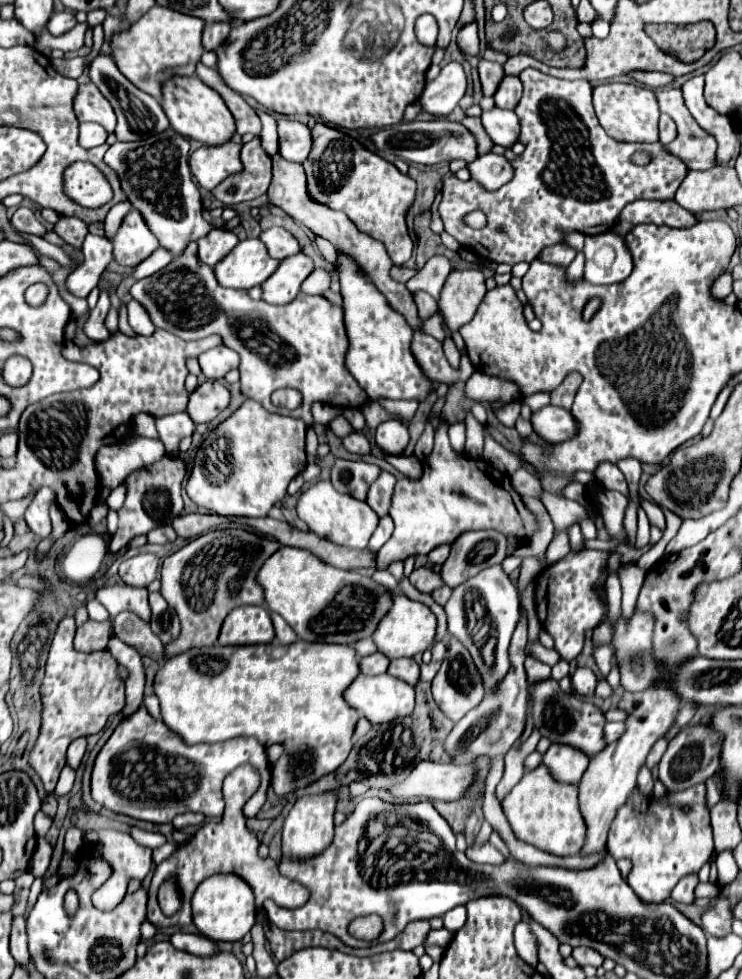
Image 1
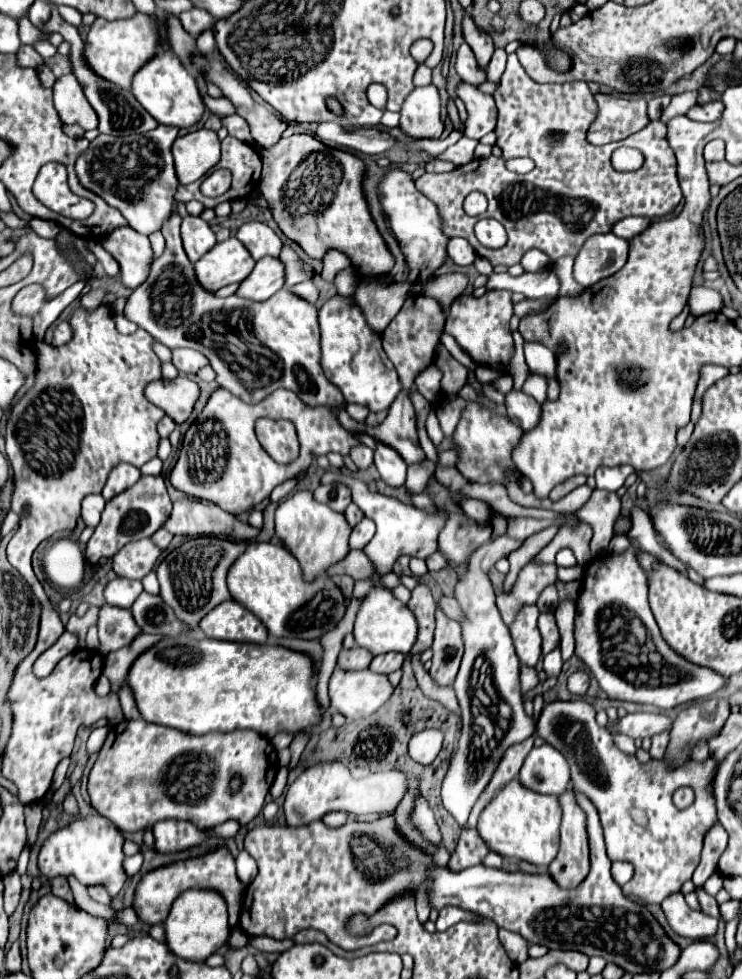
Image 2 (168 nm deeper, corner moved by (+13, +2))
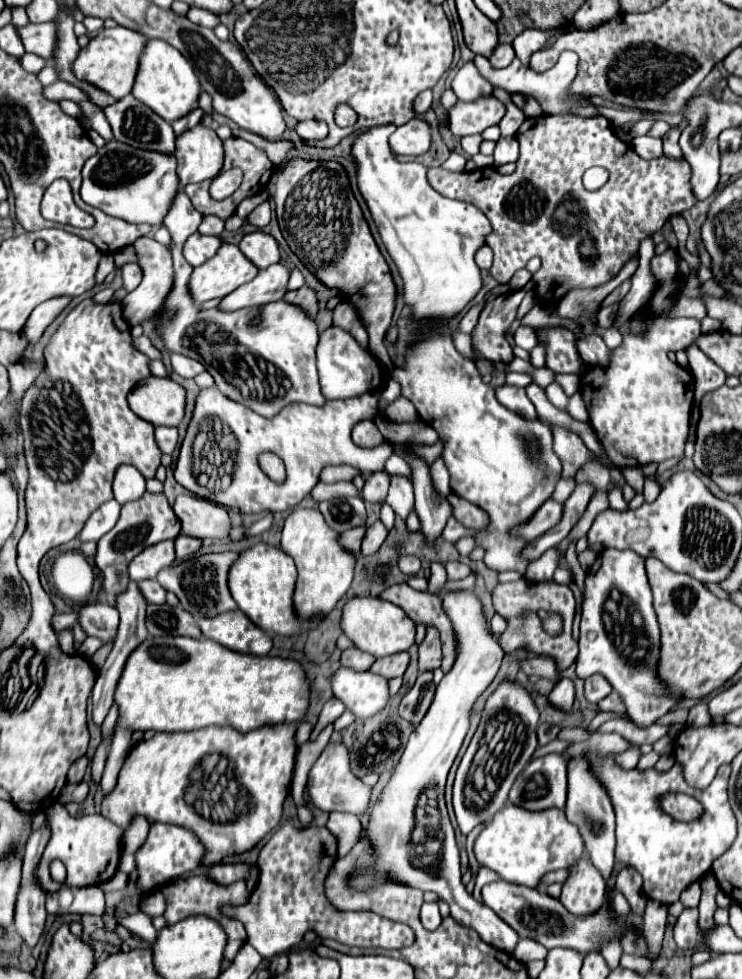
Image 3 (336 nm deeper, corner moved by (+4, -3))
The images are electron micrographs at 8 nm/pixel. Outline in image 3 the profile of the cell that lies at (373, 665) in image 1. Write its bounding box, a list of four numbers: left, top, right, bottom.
[342,648,374,670]

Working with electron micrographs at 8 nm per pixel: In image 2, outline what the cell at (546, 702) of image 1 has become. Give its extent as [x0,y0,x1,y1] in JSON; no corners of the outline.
[537,699,719,903]

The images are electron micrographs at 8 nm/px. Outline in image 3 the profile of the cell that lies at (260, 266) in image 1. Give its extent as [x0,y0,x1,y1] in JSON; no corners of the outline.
[190,244,258,304]

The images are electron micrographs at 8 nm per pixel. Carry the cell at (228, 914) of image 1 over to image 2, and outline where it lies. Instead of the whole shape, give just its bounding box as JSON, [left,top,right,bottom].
[163,891,229,963]

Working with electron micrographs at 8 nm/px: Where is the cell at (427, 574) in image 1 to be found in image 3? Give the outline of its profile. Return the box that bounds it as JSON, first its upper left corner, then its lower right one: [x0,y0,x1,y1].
[420,628,442,670]

